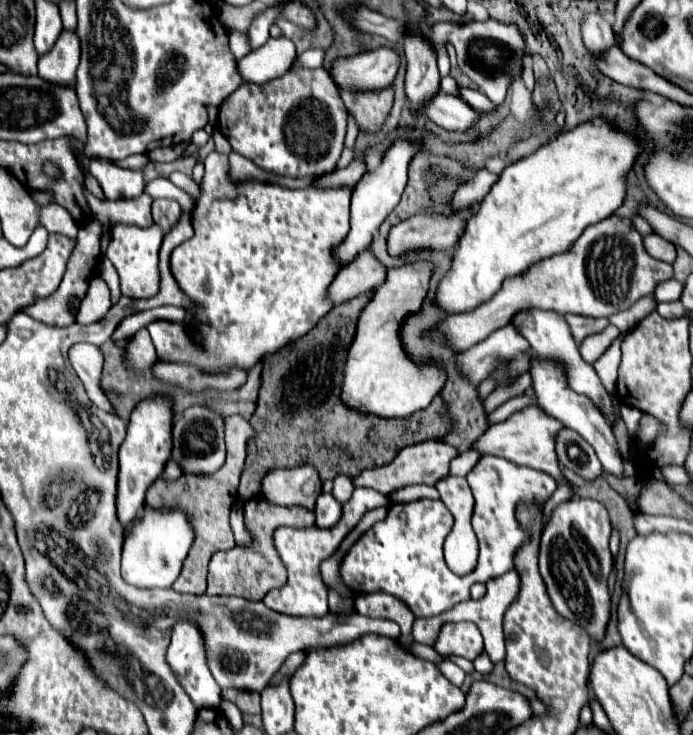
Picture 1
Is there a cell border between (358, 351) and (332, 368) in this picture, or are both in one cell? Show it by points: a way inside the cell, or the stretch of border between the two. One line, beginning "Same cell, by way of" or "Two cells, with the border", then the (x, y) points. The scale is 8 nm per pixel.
Two cells, with the border (349, 342), (347, 358), (345, 358), (345, 365), (343, 366), (341, 400), (348, 409), (353, 409), (363, 414)

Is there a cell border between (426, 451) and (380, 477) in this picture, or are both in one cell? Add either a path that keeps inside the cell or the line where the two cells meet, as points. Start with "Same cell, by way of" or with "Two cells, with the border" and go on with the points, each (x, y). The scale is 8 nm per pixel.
Same cell, by way of (426, 460), (394, 482)

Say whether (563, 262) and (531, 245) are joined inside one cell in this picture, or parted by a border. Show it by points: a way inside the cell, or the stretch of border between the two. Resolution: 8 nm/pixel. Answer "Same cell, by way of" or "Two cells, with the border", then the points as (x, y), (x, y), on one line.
Two cells, with the border (509, 278), (524, 275), (524, 273), (528, 272), (528, 269), (532, 268), (532, 265), (552, 257), (552, 255), (565, 252), (586, 230)

